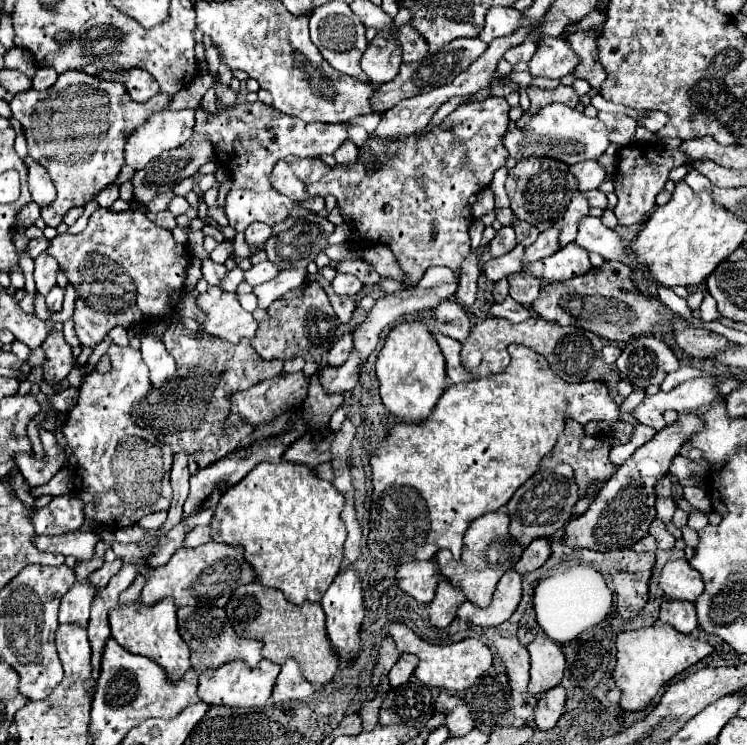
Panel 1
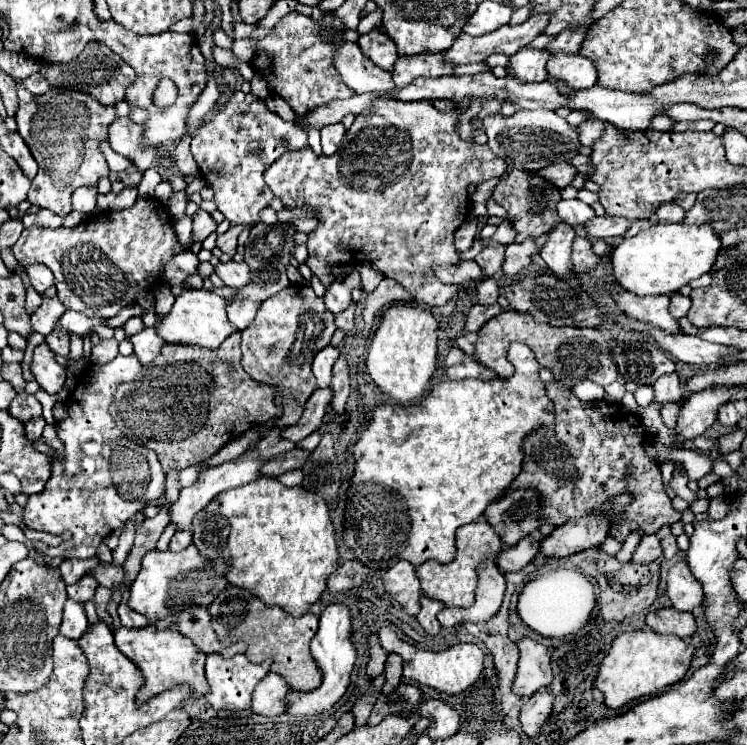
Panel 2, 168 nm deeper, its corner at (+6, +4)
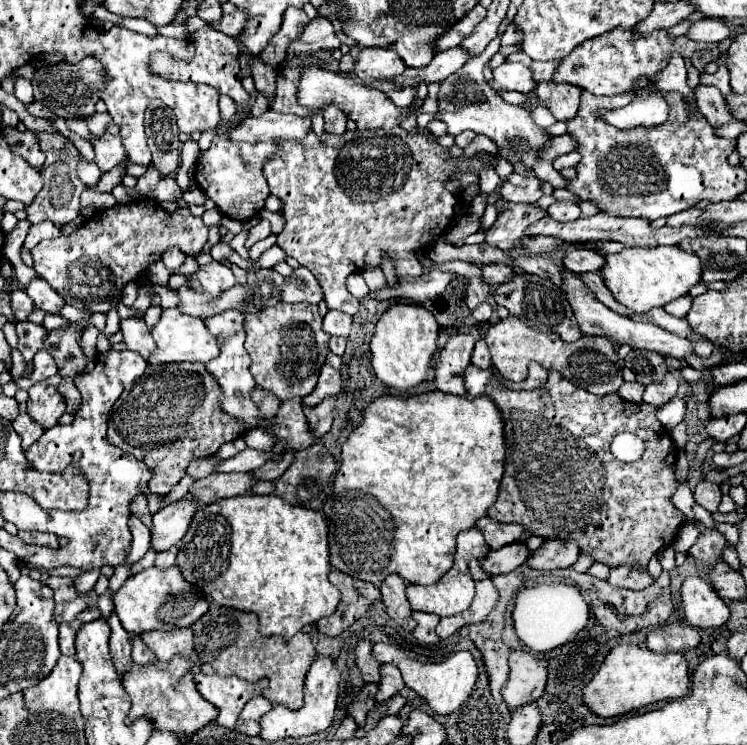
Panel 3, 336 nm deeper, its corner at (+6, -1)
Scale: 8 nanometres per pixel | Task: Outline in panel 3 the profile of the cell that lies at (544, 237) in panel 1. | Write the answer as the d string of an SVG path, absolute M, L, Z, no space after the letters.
M497 263L497 265L483 265L481 267L481 277L489 285L501 285L505 279L513 279L513 269L509 265Z

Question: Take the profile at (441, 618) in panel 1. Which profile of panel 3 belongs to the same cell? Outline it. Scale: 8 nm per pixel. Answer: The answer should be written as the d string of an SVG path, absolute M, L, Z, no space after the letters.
M417 611L417 613L413 613L413 619L417 621L417 627L415 627L415 631L413 631L415 639L417 639L419 643L435 645L435 643L439 641L439 637L435 635L435 627L437 627L437 623L439 623L439 617L433 615L433 613L421 613L421 611Z

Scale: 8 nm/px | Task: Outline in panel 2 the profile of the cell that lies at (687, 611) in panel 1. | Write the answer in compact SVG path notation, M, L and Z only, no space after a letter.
M659 608L649 612L647 626L659 634L675 634L681 638L689 638L697 628L691 612L677 612L673 608Z

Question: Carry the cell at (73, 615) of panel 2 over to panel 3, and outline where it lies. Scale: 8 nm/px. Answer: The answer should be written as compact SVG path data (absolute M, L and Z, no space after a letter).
M67 623L59 625L59 647L63 655L75 655L75 631Z

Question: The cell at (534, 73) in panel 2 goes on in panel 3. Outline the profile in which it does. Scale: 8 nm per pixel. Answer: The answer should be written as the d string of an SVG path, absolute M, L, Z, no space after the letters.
M503 63L501 67L493 69L493 81L491 87L495 91L517 91L517 93L529 93L535 89L533 73L529 67L523 67L521 63Z

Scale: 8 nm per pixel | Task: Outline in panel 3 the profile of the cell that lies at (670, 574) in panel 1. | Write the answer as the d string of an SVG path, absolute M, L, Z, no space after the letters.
M701 577L685 579L681 587L681 597L683 597L685 617L693 627L717 629L725 625L731 615L729 605L721 601L719 595L713 591L713 587Z

